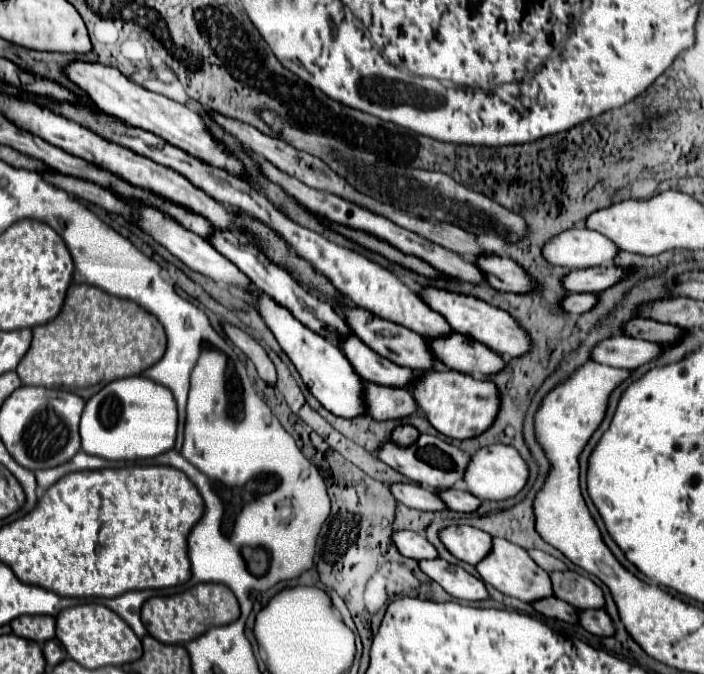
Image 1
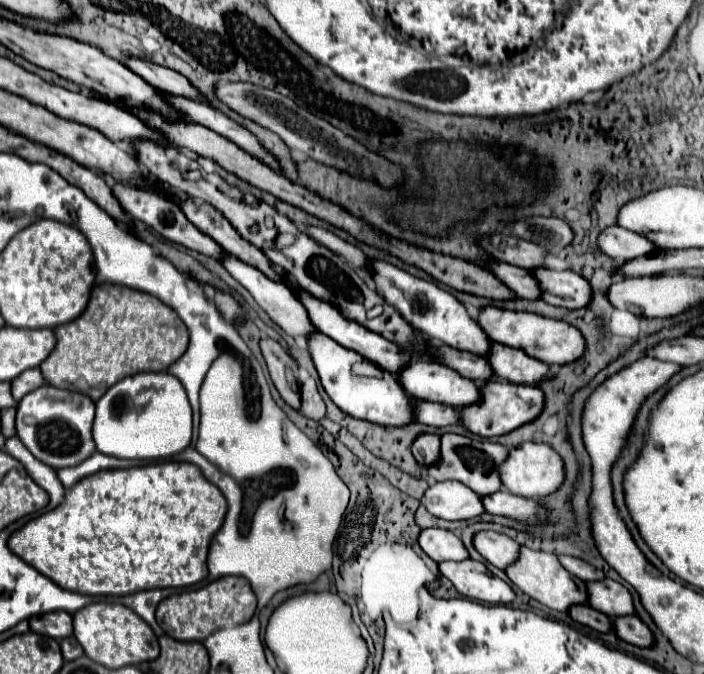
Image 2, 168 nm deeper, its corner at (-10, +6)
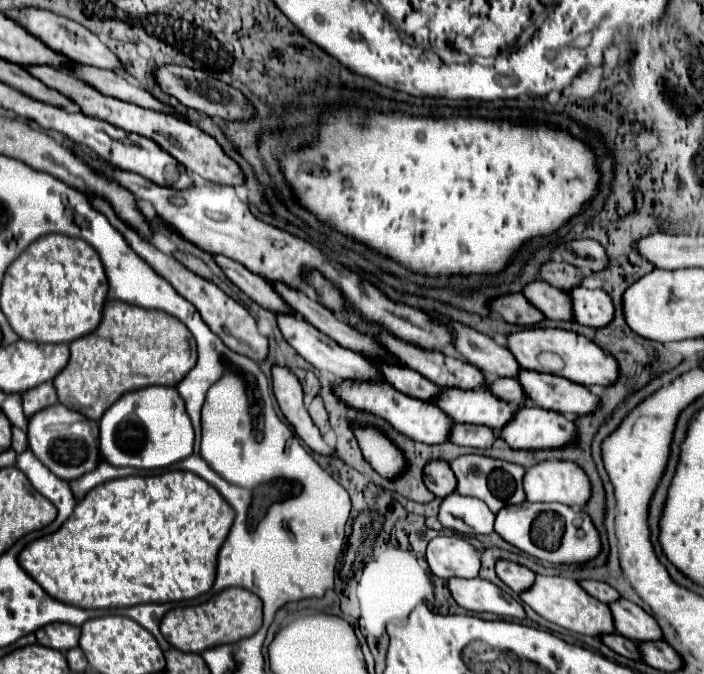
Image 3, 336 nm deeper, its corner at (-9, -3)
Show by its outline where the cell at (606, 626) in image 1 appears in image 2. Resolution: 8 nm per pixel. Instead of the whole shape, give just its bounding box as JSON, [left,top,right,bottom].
[613,615,653,647]

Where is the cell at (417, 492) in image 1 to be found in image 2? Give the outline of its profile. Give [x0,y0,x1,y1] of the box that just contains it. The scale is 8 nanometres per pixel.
[421,481,483,521]

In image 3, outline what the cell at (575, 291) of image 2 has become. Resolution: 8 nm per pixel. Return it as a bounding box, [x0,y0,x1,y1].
[570,286,614,328]

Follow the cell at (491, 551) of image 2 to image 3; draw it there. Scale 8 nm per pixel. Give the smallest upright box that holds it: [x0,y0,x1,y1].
[496,562,536,594]

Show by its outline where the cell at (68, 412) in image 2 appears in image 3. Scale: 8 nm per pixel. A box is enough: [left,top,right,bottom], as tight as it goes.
[28,404,100,480]

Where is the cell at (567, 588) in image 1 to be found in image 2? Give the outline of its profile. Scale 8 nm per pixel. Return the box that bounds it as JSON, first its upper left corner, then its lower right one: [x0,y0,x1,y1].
[585,579,633,617]

